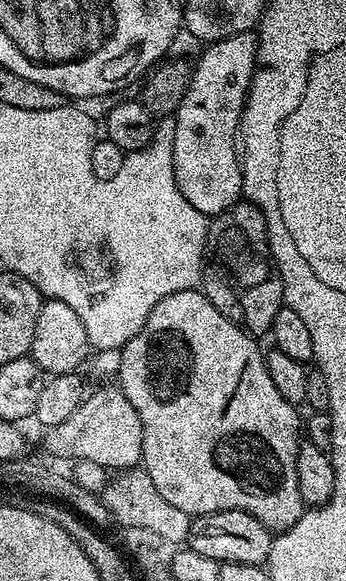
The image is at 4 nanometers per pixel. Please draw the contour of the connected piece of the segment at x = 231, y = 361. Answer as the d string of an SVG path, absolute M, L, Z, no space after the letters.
M199 289L174 292L174 296L166 296L150 312L144 330L138 332L125 344L120 351L120 372L118 386L124 391L127 400L130 400L137 409L138 417L142 422L142 469L150 476L154 488L162 496L162 500L170 500L174 508L182 508L182 512L193 516L213 514L223 510L237 510L254 516L254 520L262 523L267 530L283 532L289 530L306 509L302 496L298 492L298 472L296 471L296 457L300 451L302 441L302 418L299 418L297 407L291 406L282 400L278 388L270 380L270 372L266 372L265 351L255 337L244 329L243 325L226 319L222 313L210 304L210 300Z

